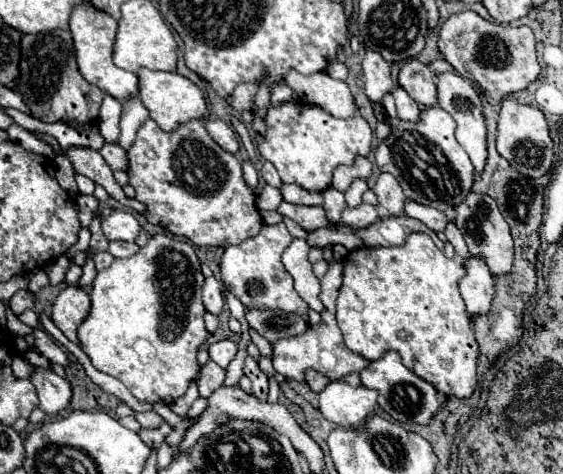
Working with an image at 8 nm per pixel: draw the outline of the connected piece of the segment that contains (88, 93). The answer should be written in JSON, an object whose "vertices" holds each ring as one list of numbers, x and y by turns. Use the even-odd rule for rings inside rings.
{"vertices":[[56,29,38,35,22,35,20,41,20,77,16,81,16,93,24,99,30,109,30,115,42,123,88,123,98,119,102,105,102,91,96,85,90,85,76,67,74,45,68,29]]}

